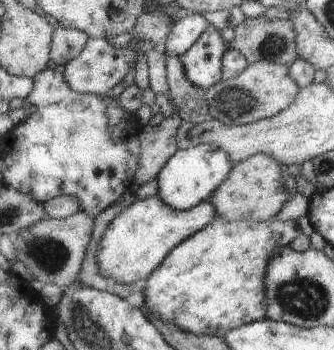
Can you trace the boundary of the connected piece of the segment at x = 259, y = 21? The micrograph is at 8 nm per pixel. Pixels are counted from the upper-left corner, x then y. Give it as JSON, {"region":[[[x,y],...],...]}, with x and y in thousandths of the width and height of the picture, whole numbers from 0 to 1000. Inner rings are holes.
{"region":[[[787,46],[740,51],[731,66],[701,77],[701,89],[704,106],[689,137],[722,146],[749,183],[775,174],[811,174],[865,189],[895,169],[892,143],[883,131],[883,86],[874,83],[871,60],[859,54],[814,60],[814,54]]]}

